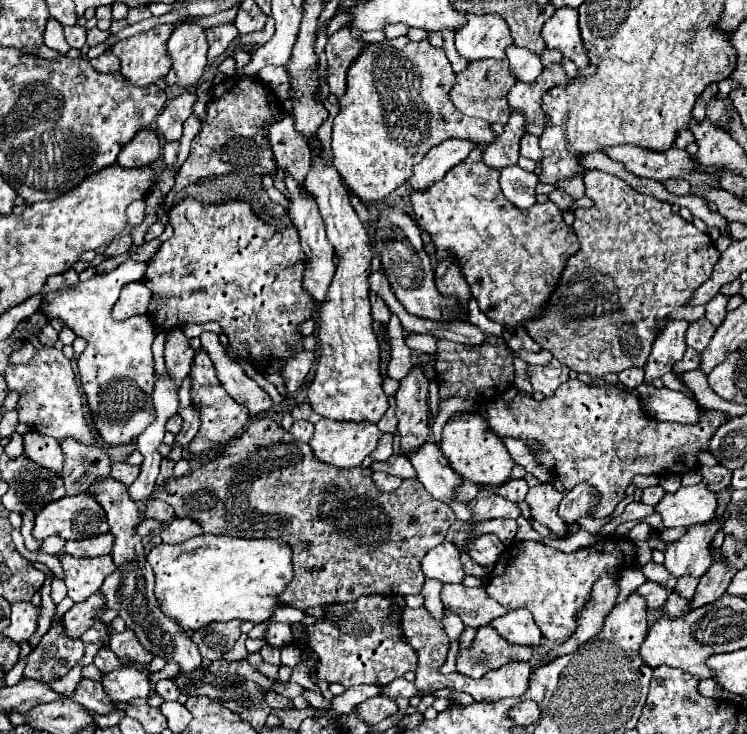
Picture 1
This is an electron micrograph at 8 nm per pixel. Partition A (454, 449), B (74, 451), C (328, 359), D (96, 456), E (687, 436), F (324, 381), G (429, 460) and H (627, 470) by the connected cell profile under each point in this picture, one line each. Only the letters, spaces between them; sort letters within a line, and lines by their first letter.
A
B D
C F
E H
G

